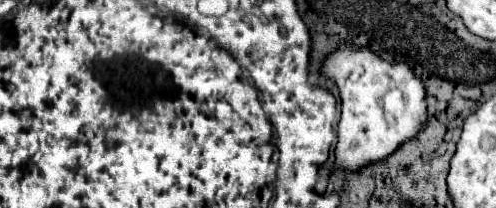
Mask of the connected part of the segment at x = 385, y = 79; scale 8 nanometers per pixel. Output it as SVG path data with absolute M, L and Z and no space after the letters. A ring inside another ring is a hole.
M339 47L333 55L327 57L323 73L339 85L341 91L341 121L339 121L339 143L335 149L335 165L351 171L359 171L367 163L375 163L379 159L385 159L391 155L391 149L397 149L403 141L409 141L415 137L415 133L425 123L425 89L411 71L403 65L391 65L387 61L381 61L371 51L359 51L353 47Z

